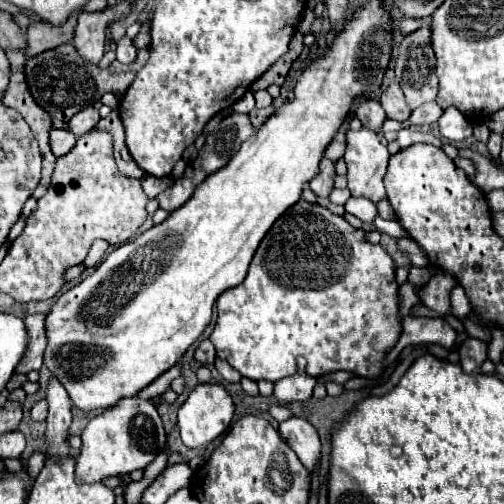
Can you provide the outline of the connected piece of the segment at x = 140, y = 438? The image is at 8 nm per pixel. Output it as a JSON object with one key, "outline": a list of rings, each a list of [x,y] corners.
{"outline":[[[122,398],[116,406],[94,416],[82,432],[82,448],[76,456],[76,480],[80,484],[104,482],[106,478],[144,470],[164,448],[166,432],[156,406],[150,400]]]}

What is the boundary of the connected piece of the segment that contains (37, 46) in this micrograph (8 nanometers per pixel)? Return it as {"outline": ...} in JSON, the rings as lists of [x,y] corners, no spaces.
{"outline":[[[74,12],[66,24],[62,26],[50,26],[42,20],[38,22],[32,22],[28,26],[28,52],[26,56],[32,58],[36,54],[42,54],[50,48],[56,48],[56,46],[62,46],[62,44],[68,44],[74,40],[74,26],[76,26],[76,18],[78,14]]]}

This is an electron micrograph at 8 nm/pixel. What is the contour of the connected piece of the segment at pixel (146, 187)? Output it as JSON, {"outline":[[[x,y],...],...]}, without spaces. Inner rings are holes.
{"outline":[[[144,174],[141,178],[141,185],[148,199],[155,198],[160,192],[163,192],[174,183],[172,176],[157,178],[150,174]]]}

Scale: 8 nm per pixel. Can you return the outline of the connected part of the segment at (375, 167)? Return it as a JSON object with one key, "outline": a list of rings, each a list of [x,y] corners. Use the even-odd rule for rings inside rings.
{"outline":[[[360,128],[358,132],[346,132],[346,154],[348,166],[348,190],[356,198],[368,198],[374,204],[386,198],[384,174],[388,168],[390,152],[380,142],[380,136],[372,130]]]}

